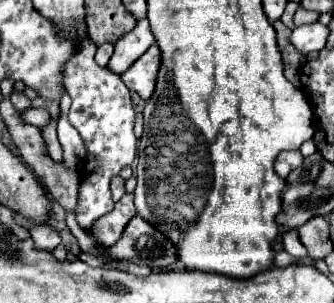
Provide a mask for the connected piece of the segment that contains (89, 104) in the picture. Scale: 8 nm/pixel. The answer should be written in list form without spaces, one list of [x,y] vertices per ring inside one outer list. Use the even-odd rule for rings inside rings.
[[[86,22],[80,26],[82,42],[78,54],[64,66],[64,86],[72,98],[72,108],[68,114],[70,124],[78,130],[84,140],[86,160],[82,162],[82,184],[78,192],[78,208],[76,220],[88,232],[94,220],[104,216],[114,208],[114,200],[110,196],[110,180],[120,174],[124,166],[130,166],[136,156],[136,136],[134,136],[134,108],[130,100],[130,92],[108,68],[100,68],[94,62],[96,44],[86,32]]]

